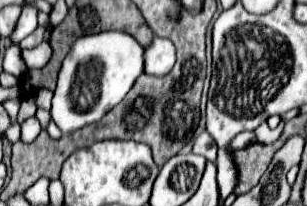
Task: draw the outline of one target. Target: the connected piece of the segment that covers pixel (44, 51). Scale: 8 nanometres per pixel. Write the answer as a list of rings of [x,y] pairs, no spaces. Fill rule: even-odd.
[[[43,41],[41,45],[37,45],[33,49],[21,49],[21,57],[23,57],[23,61],[25,61],[25,65],[29,69],[41,69],[45,67],[51,56],[52,49],[47,41]]]

